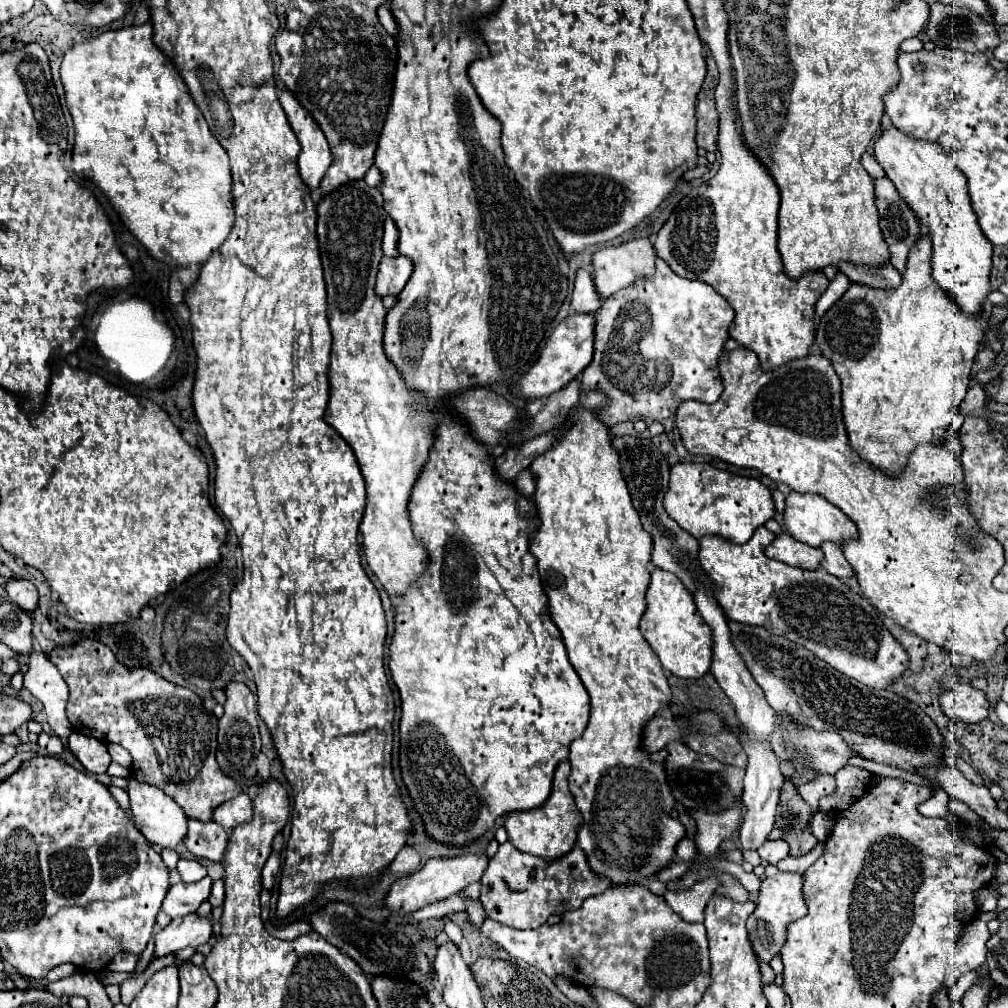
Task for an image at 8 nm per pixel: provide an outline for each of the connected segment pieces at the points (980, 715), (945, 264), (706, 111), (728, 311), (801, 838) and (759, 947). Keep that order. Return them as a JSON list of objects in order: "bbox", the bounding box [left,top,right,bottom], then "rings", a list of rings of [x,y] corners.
[{"bbox":[942,682,990,724],"rings":[[[958,682],[942,694],[942,708],[950,720],[974,724],[988,718],[990,702],[984,690],[978,690],[966,682]]]},{"bbox":[874,128,992,314],"rings":[[[896,128],[882,132],[874,144],[874,156],[896,186],[900,198],[904,198],[914,216],[918,216],[920,226],[924,226],[924,232],[932,242],[930,266],[934,282],[956,300],[964,314],[984,312],[992,292],[992,244],[984,238],[976,222],[976,214],[970,208],[966,178],[954,166],[952,156],[932,142],[908,138]]]},{"bbox":[696,56,718,150],"rings":[[[706,56],[706,64],[708,64],[708,74],[706,74],[706,80],[696,98],[696,120],[698,120],[696,142],[704,150],[716,150],[718,110],[716,110],[714,90],[718,86],[718,68],[716,68],[716,62],[712,60],[712,56]]]},{"bbox":[582,258,734,426],"rings":[[[656,258],[656,272],[648,278],[636,280],[632,286],[614,292],[604,300],[596,318],[596,336],[594,336],[594,358],[582,372],[582,392],[600,388],[608,394],[610,406],[606,412],[600,412],[598,418],[604,424],[614,426],[626,420],[656,420],[662,422],[674,416],[676,408],[686,400],[698,400],[714,404],[722,390],[722,378],[718,362],[722,356],[724,342],[728,340],[728,326],[734,320],[732,308],[720,298],[708,284],[698,280],[684,280],[672,272],[672,268]]]},{"bbox":[776,780,816,856],"rings":[[[786,780],[776,810],[776,826],[786,828],[784,840],[790,844],[794,856],[810,854],[816,846],[814,836],[808,832],[810,806],[800,798],[798,790]]]},{"bbox":[746,874,806,964],"rings":[[[776,874],[774,878],[762,880],[756,910],[750,914],[746,922],[748,938],[750,938],[750,944],[752,944],[752,950],[758,962],[770,964],[770,960],[780,954],[786,942],[788,924],[802,918],[804,914],[806,914],[806,904],[802,898],[802,876],[800,874]]]}]

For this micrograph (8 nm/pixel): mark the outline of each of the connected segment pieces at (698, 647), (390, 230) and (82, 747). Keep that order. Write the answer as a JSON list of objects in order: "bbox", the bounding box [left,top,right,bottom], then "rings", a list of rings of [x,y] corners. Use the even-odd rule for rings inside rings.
[{"bbox":[640,568,712,678],"rings":[[[654,568],[646,602],[648,608],[640,620],[640,632],[658,654],[662,668],[678,678],[704,676],[712,662],[712,628],[698,614],[698,608],[684,584],[672,572]]]},{"bbox":[382,218,398,258],"rings":[[[386,218],[386,222],[384,222],[384,238],[382,238],[382,252],[384,252],[384,256],[388,256],[388,258],[398,256],[396,242],[398,242],[396,224],[392,222],[392,218]]]},{"bbox":[68,734,110,774],"rings":[[[72,734],[68,738],[68,748],[72,754],[82,762],[82,766],[90,774],[104,774],[110,766],[110,754],[102,740],[86,736],[86,734]]]}]

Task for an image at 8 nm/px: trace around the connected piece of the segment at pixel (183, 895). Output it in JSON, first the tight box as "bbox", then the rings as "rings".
{"bbox":[162,876,213,918],"rings":[[[204,876],[198,882],[186,884],[186,882],[178,882],[174,886],[170,886],[164,902],[162,902],[162,910],[170,916],[170,918],[178,918],[178,916],[186,916],[198,910],[198,906],[210,896],[210,886],[213,881]]]}

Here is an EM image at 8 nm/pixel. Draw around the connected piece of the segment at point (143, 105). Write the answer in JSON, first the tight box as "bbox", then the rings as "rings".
{"bbox":[60,24,236,268],"rings":[[[142,24],[142,26],[128,26],[128,28],[120,28],[120,30],[108,30],[104,34],[100,34],[98,38],[92,38],[88,42],[76,44],[72,46],[66,56],[64,62],[60,66],[60,74],[62,74],[62,84],[64,84],[64,92],[66,92],[66,104],[68,110],[72,114],[74,120],[74,130],[76,130],[76,142],[74,142],[74,156],[72,156],[72,170],[78,176],[84,176],[88,180],[94,180],[102,192],[108,196],[110,204],[118,210],[118,214],[122,216],[122,220],[128,224],[130,232],[140,240],[140,244],[148,250],[148,254],[154,260],[172,264],[174,268],[192,268],[192,266],[202,266],[214,250],[218,250],[222,246],[222,242],[228,238],[236,214],[234,214],[234,206],[232,206],[232,174],[230,174],[230,162],[228,162],[228,154],[222,148],[222,144],[214,138],[214,134],[210,132],[202,112],[198,110],[198,106],[194,104],[188,86],[184,86],[184,80],[180,78],[176,66],[166,58],[166,54],[154,44],[152,40],[152,24]]]}

